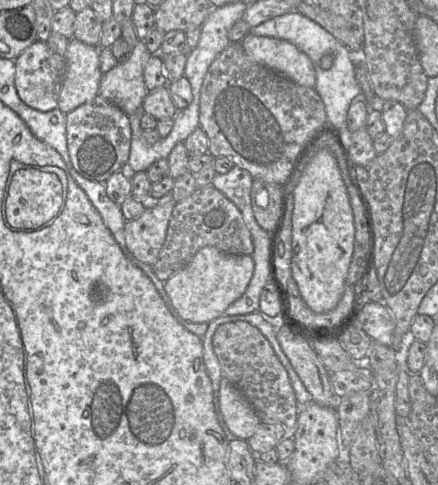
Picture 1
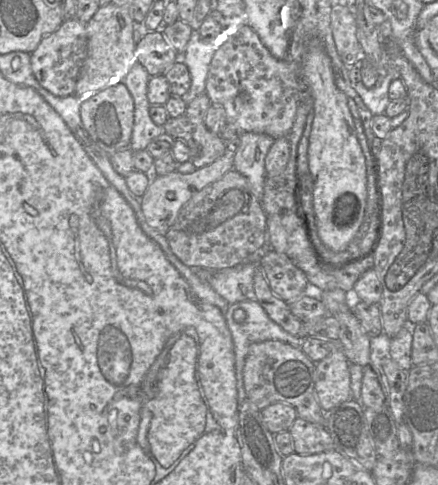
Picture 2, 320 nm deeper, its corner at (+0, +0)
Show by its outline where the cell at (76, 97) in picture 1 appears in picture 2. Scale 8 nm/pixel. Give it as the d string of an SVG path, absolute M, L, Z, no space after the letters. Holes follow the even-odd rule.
M112 2L100 7L86 24L87 55L84 60L74 96L85 101L98 92L122 83L136 61L136 48L133 42L134 20L131 4L116 6Z

